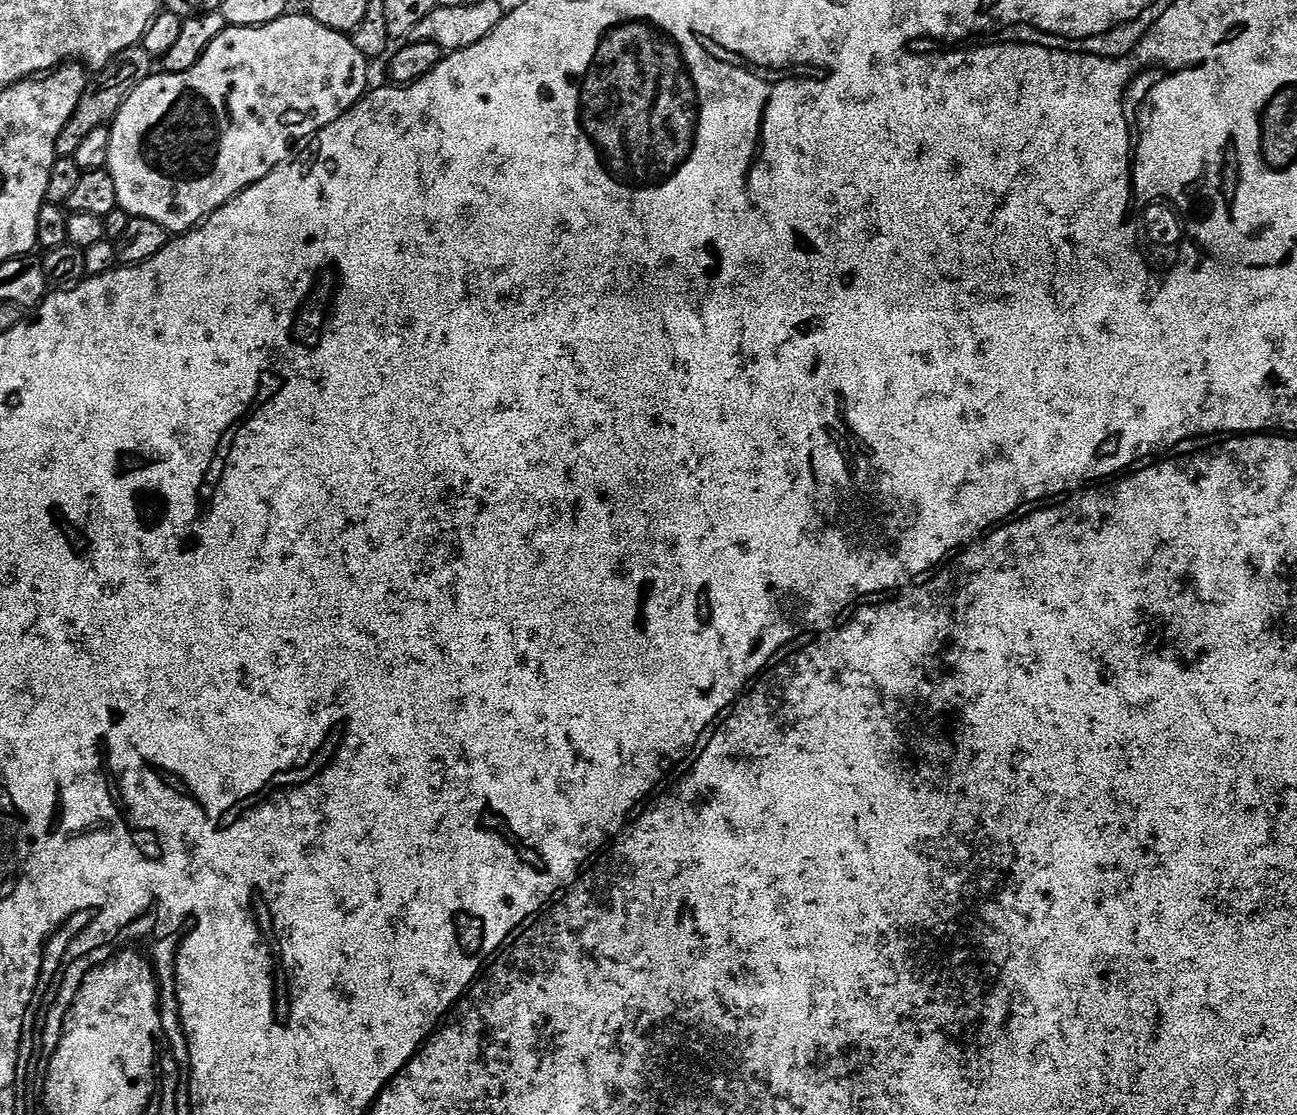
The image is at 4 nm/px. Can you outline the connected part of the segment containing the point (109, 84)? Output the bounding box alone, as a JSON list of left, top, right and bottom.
[57,46,154,157]

